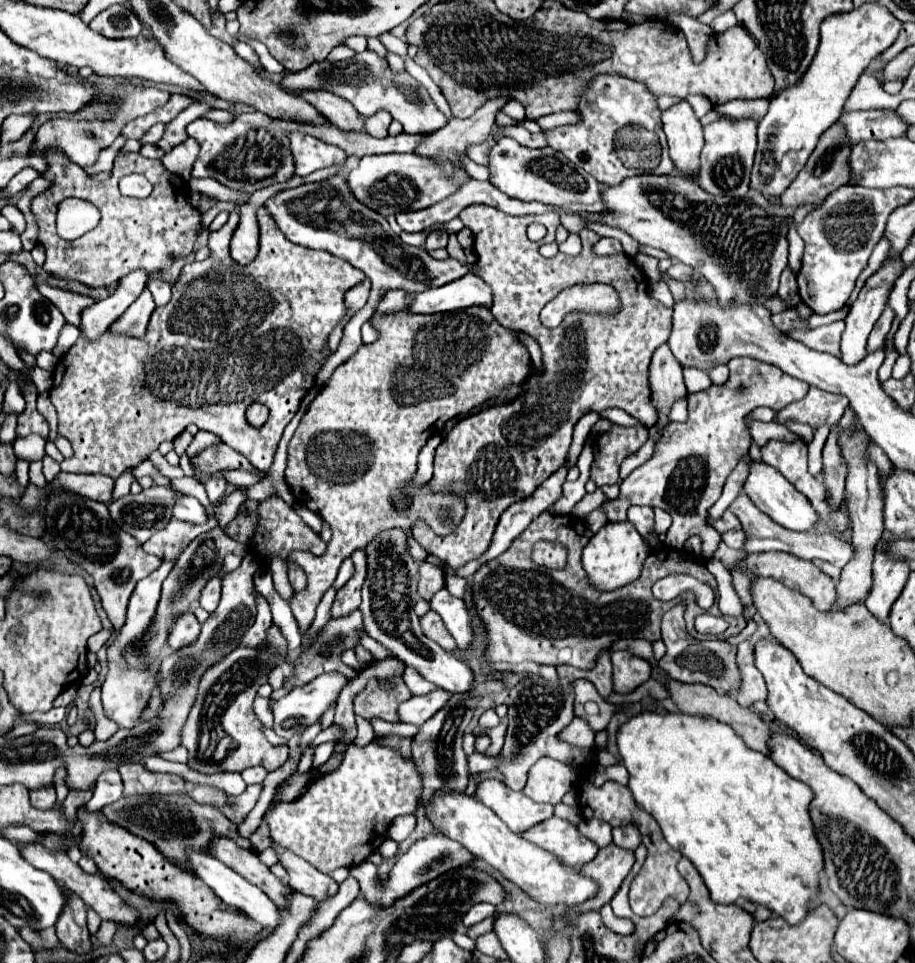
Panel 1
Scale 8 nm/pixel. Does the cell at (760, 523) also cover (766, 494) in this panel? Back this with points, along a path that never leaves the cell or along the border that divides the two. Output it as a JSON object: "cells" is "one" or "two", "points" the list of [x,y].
{"cells":"two","points":[[743,491],[761,512],[767,514],[779,526],[784,526],[787,530],[794,530],[795,532],[813,531]]}

